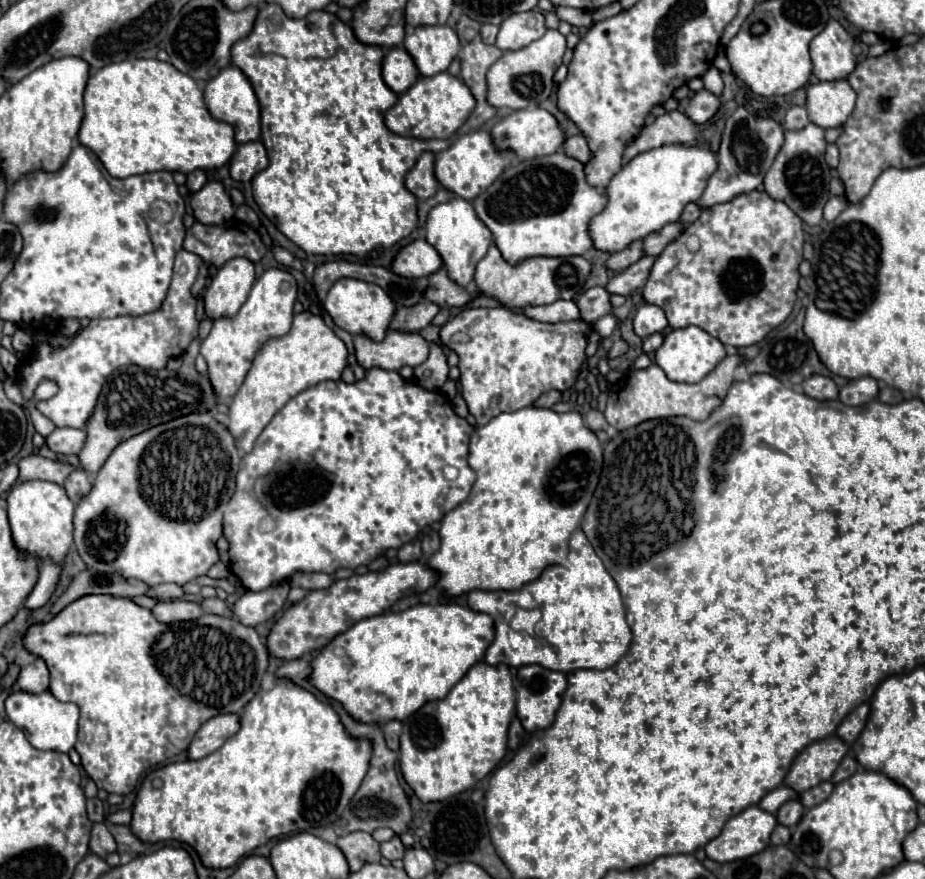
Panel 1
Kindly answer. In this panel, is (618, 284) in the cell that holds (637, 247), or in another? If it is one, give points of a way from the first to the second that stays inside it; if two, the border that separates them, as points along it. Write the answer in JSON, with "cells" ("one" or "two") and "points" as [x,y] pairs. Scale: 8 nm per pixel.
{"cells":"two","points":[[611,274],[621,273],[623,272],[623,270],[630,268],[631,264],[635,264],[635,262],[638,262],[641,258],[643,258],[644,255]]}

